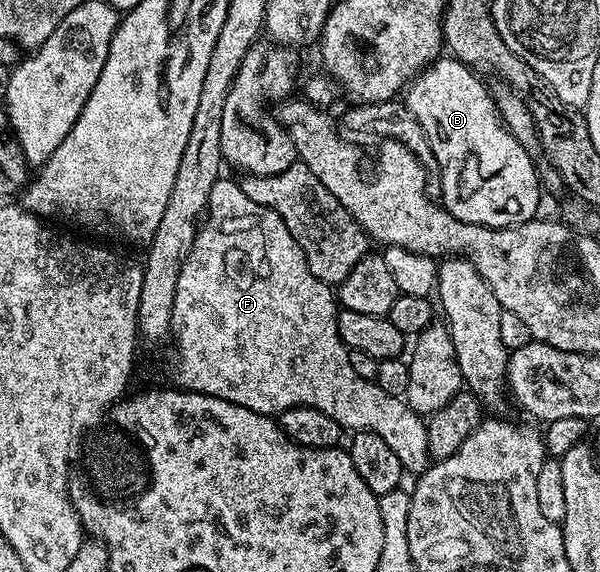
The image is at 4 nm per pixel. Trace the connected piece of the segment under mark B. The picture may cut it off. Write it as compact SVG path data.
M442 55L410 82L405 90L404 100L426 132L430 149L436 155L436 173L437 176L442 176L440 204L443 208L466 224L496 229L512 228L539 216L538 200L543 193L540 188L540 173L534 170L531 150L523 147L506 130L502 116L494 105L491 90L488 85L486 89L485 83L477 76L481 77L466 62L459 61L453 55Z

